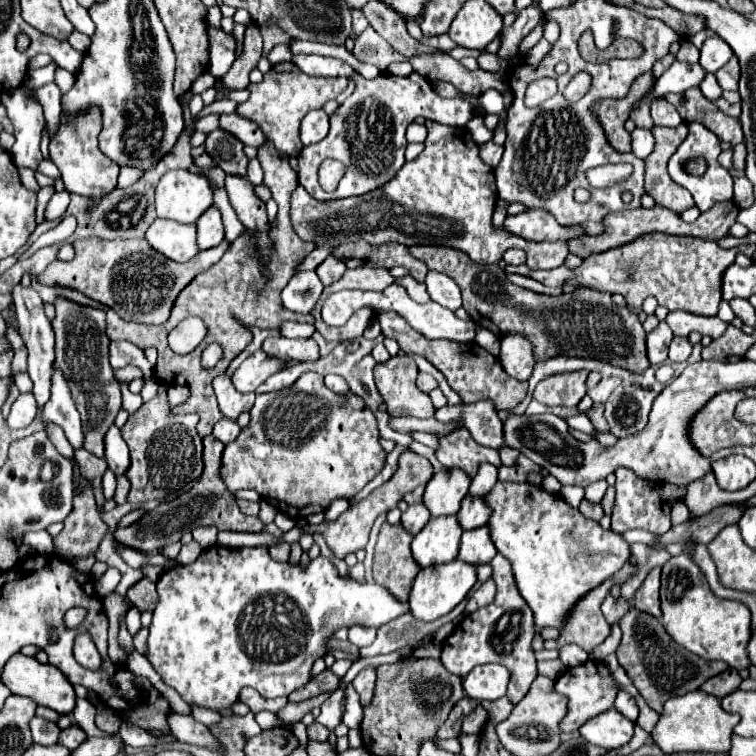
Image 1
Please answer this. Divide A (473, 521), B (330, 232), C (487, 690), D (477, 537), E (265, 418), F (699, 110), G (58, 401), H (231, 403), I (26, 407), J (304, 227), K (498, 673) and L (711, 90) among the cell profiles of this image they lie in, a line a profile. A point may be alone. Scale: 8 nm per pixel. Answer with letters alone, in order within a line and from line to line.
A
B J
C K
D
E
F
G
H
I
L

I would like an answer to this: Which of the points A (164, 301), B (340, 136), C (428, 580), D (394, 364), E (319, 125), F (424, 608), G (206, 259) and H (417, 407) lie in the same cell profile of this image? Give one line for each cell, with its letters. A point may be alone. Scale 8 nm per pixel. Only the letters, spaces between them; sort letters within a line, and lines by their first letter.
A G
B
C F
D H
E

